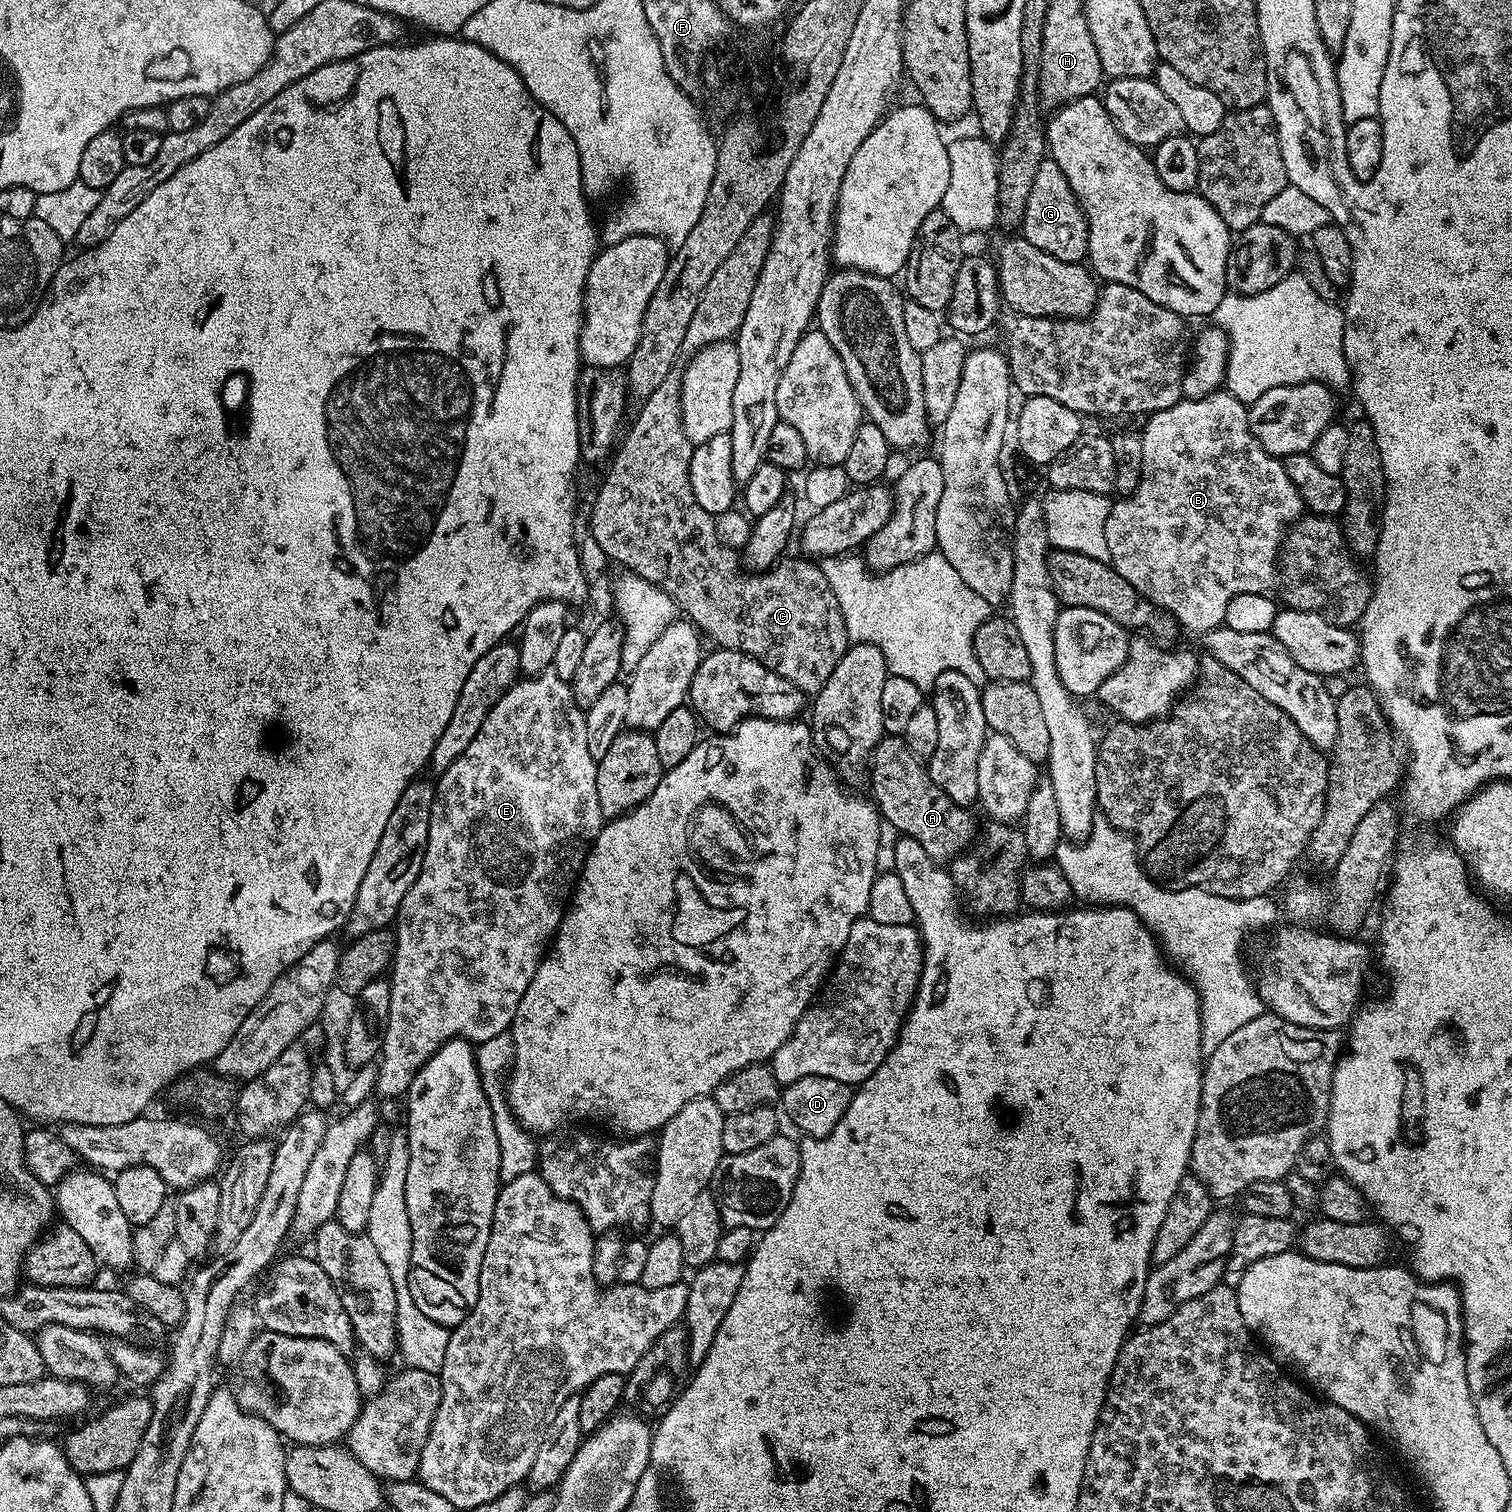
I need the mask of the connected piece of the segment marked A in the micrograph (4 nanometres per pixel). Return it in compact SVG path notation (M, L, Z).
M885 734L876 744L876 749L870 757L870 780L872 776L871 799L874 801L881 817L890 821L900 834L917 840L930 854L930 858L937 862L951 862L959 852L963 852L975 841L978 835L978 823L971 816L969 809L955 802L947 796L930 778L927 767L906 746L903 736Z

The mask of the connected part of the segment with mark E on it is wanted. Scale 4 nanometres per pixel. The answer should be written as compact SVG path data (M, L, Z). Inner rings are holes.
M549 670L542 673L540 676L517 679L516 683L512 685L512 689L494 706L494 710L490 710L490 714L486 714L486 722L482 722L482 730L478 730L478 734L474 734L474 742L470 742L470 746L466 746L466 751L462 753L462 758L458 758L446 771L439 773L438 779L435 781L436 797L434 798L434 806L430 810L430 838L426 842L426 854L422 858L422 870L418 874L418 878L414 878L414 886L410 886L410 890L406 890L406 898L402 898L402 906L398 906L398 914L394 921L395 951L392 953L392 963L390 967L390 979L392 981L392 989L390 990L390 1022L386 1022L386 1038L384 1039L384 1045L378 1057L378 1063L375 1065L377 1070L375 1091L379 1093L379 1095L403 1097L408 1091L414 1074L418 1074L420 1067L422 1067L446 1041L461 1039L469 1042L477 1042L494 1038L495 1035L502 1035L511 1029L512 1019L518 1010L518 1002L522 1002L522 994L526 994L526 986L530 986L530 982L534 978L534 974L538 970L541 960L544 959L550 945L553 943L556 931L560 929L560 923L564 917L566 905L569 903L570 897L575 889L580 869L584 867L584 858L587 856L589 848L592 847L592 842L595 840L596 835L600 833L601 828L603 828L606 823L606 818L602 814L602 806L598 806L597 760L590 754L590 738L586 734L586 718L584 714L585 709L578 706L576 693L572 691L571 683L562 678L558 678L556 672Z

